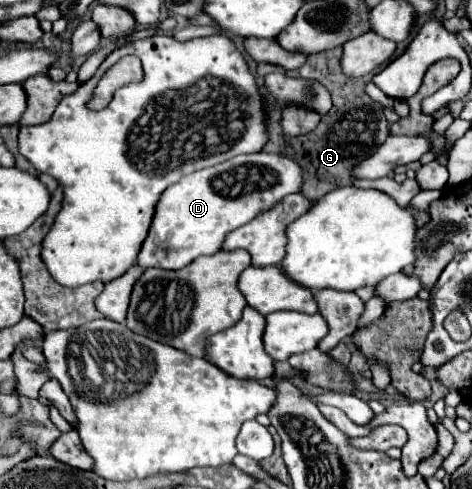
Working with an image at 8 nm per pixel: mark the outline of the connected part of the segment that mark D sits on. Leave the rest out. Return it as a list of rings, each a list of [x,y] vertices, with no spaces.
[[[264,151],[238,155],[226,163],[182,177],[182,181],[170,185],[158,199],[150,231],[138,253],[138,265],[142,269],[182,269],[200,255],[220,251],[226,233],[252,221],[282,197],[298,193],[300,183],[302,171],[292,159]]]

